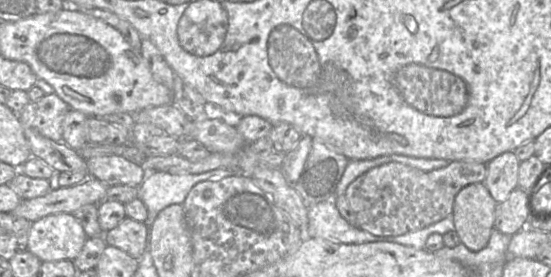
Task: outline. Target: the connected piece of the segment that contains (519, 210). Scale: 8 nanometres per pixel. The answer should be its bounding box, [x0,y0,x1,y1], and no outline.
[494,187,530,236]

